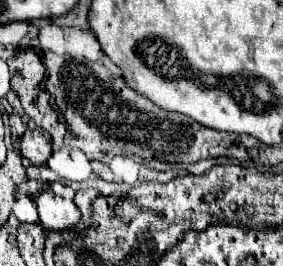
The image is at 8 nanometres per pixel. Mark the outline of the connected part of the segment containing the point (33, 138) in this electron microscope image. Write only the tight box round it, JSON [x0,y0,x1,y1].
[20,129,52,165]

